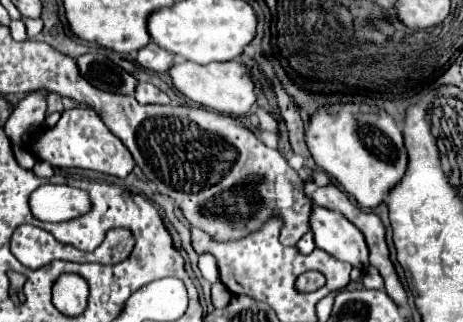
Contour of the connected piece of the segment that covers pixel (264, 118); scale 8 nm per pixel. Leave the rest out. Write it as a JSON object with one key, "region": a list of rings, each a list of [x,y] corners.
{"region":[[[255,104],[251,110],[253,110],[255,115],[258,117],[259,126],[261,129],[279,135],[278,124],[276,120],[266,110],[259,107],[257,104]]]}

